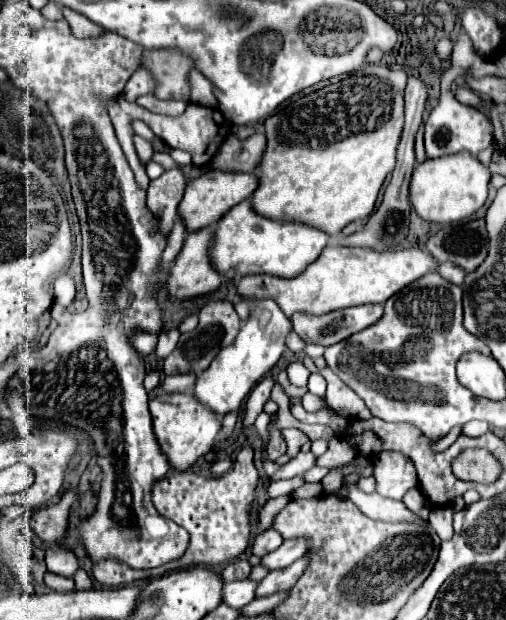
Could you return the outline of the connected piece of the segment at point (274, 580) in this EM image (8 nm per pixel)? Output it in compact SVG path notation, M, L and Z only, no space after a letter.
M302 556L300 560L296 560L294 564L280 568L280 570L272 570L262 582L260 588L256 590L256 596L270 596L274 592L282 592L282 590L290 590L298 578L304 574L304 570L310 564L310 556Z

